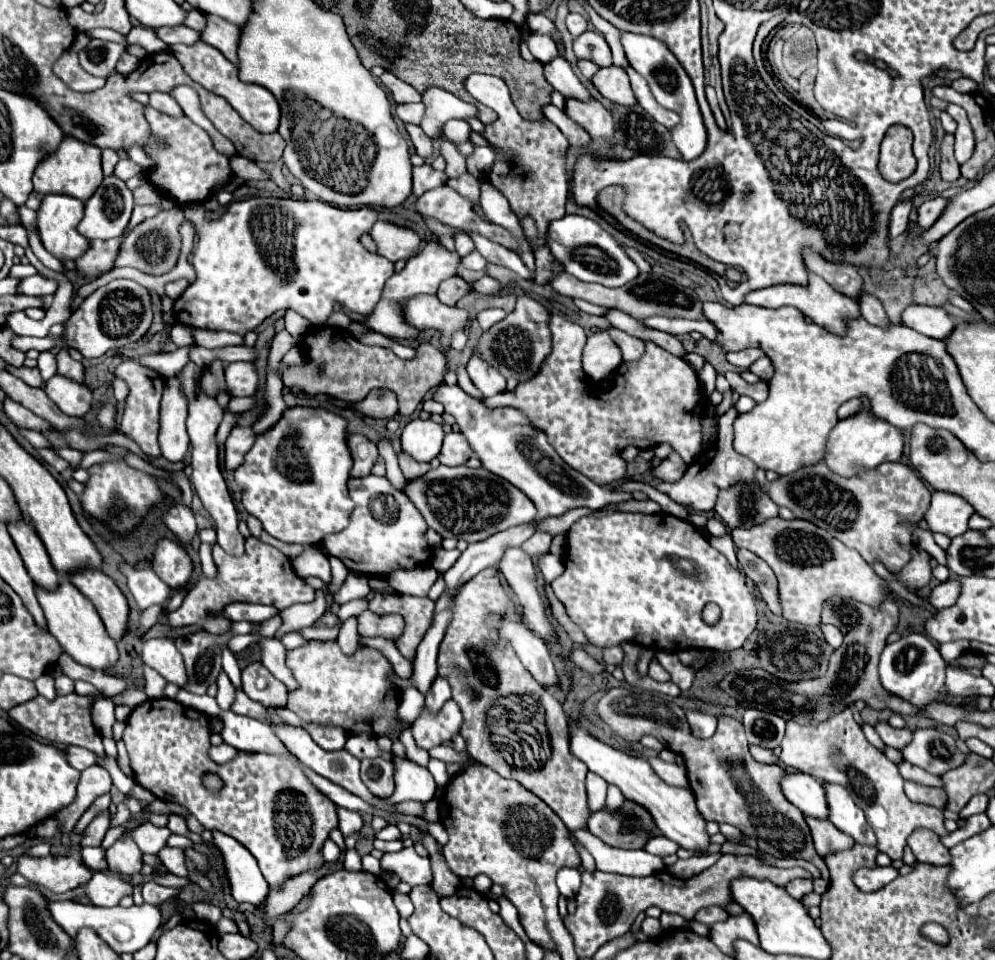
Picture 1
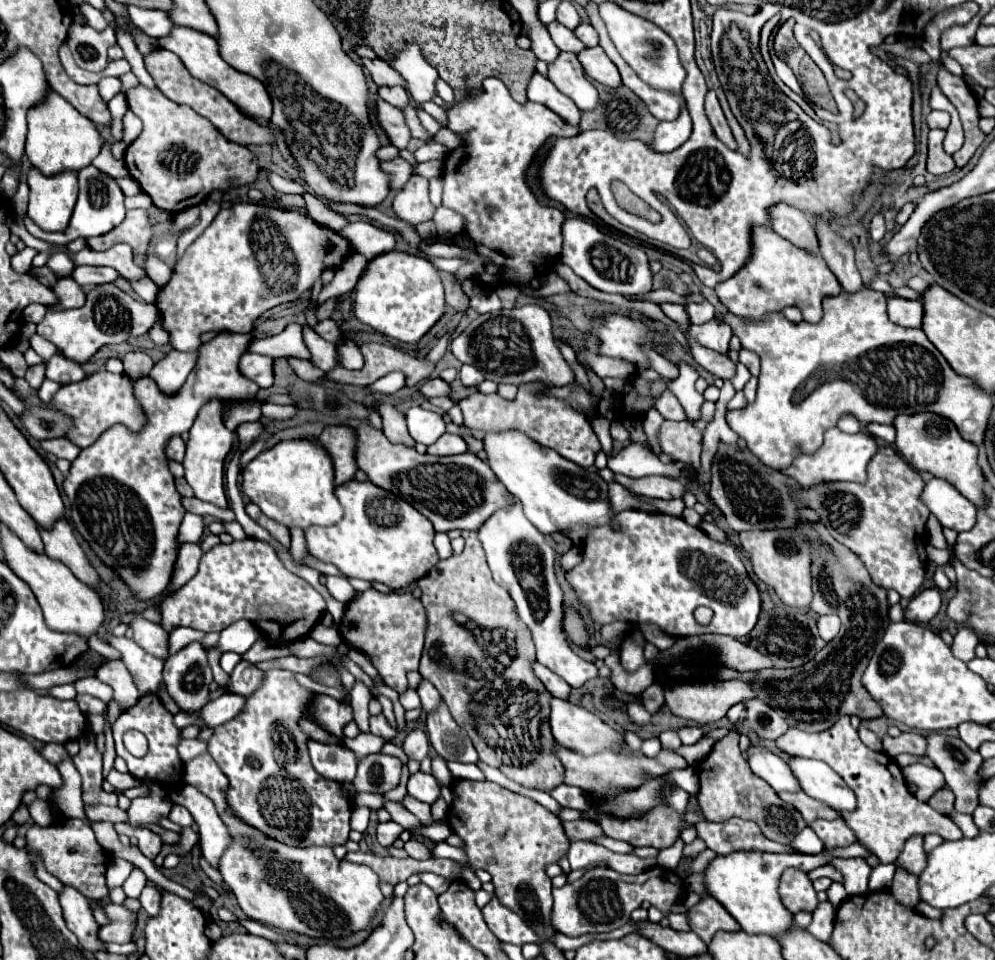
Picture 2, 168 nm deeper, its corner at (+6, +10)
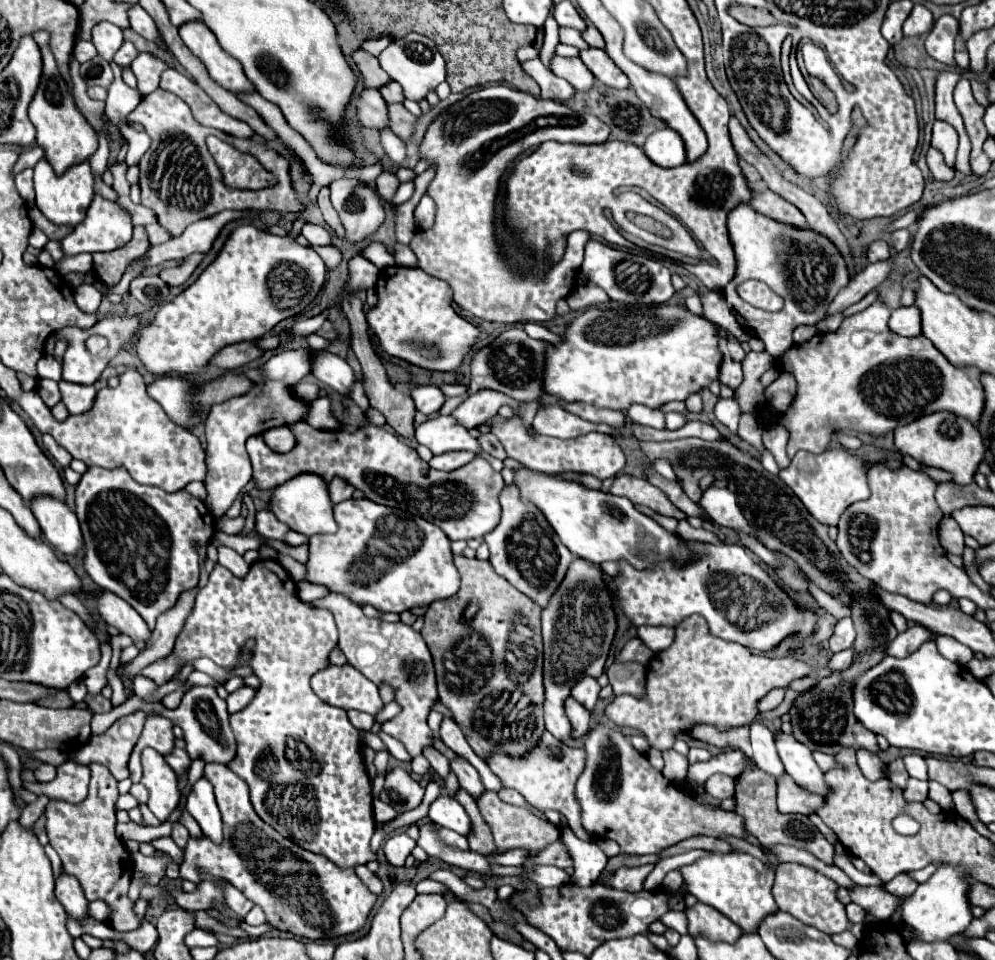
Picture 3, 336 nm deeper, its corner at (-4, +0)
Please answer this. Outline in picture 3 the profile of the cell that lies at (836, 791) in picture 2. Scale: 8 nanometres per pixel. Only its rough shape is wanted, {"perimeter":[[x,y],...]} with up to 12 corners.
{"perimeter":[[776,735],[786,773],[804,789],[828,797],[830,787],[812,751],[792,735]]}

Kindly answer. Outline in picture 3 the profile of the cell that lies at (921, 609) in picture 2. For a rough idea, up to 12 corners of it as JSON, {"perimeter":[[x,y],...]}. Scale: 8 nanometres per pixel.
{"perimeter":[[920,623],[908,627],[890,643],[888,655],[916,651],[934,633]]}

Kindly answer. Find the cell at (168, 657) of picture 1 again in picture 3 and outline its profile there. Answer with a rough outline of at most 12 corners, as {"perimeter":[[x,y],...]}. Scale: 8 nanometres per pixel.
{"perimeter":[[102,591],[104,621],[134,643],[152,637],[144,619],[118,595]]}

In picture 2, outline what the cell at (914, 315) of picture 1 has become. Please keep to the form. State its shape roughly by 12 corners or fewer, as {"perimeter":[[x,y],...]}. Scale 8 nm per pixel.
{"perimeter":[[888,299],[888,319],[900,327],[922,325],[918,299]]}

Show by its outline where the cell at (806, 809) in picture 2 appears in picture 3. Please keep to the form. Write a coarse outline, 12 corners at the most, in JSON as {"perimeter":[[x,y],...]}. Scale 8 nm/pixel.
{"perimeter":[[790,775],[778,779],[778,809],[810,815],[824,799],[802,791]]}

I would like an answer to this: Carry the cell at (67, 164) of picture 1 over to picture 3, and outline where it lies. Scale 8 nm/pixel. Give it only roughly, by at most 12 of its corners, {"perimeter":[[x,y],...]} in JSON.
{"perimeter":[[48,49],[28,115],[44,159],[62,175],[98,149]]}

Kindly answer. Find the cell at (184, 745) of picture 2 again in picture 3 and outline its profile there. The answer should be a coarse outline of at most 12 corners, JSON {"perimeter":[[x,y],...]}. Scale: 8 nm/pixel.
{"perimeter":[[176,749],[166,757],[178,779],[186,773],[190,755],[186,749]]}

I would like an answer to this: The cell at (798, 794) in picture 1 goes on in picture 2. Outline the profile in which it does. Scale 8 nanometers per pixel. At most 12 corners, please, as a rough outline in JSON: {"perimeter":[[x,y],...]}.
{"perimeter":[[750,743],[750,769],[780,791],[800,791],[788,763]]}

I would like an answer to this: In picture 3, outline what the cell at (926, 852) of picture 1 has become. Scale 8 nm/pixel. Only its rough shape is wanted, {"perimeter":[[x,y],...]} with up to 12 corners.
{"perimeter":[[898,873],[886,883],[896,897],[910,897],[918,887],[908,873]]}

